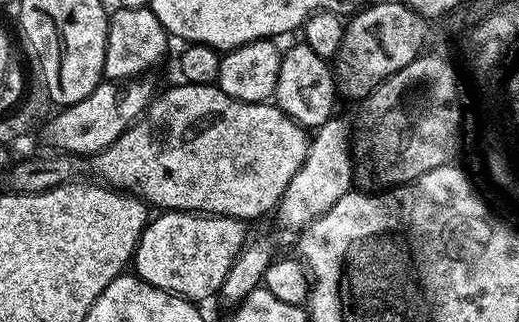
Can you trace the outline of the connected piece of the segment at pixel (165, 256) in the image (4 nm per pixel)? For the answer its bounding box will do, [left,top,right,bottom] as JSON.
[134,212,246,304]

